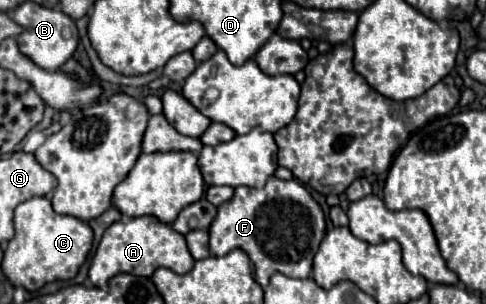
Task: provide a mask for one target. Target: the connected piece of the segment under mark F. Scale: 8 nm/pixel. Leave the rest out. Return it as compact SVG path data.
M269 177L261 189L235 187L235 195L217 207L217 215L209 227L209 249L213 255L243 249L255 265L255 281L265 287L277 271L295 279L309 277L323 237L325 215L311 193L297 179L283 181Z

